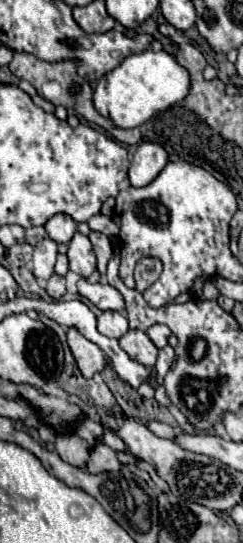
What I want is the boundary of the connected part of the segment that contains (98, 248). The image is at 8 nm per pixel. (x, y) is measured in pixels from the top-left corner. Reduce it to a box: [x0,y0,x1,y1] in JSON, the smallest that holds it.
[89,231,113,281]

